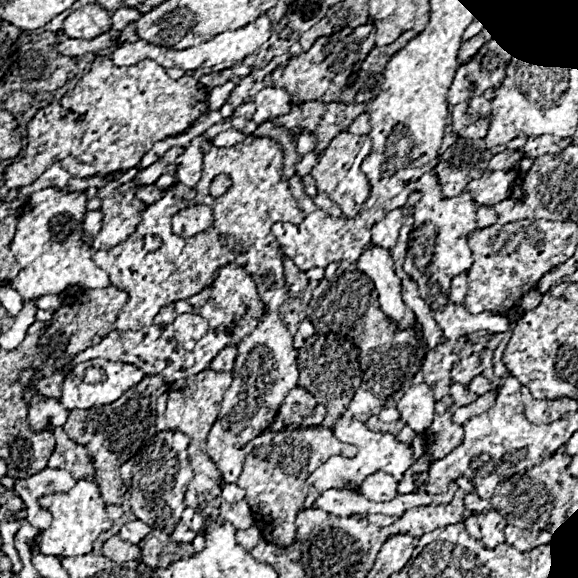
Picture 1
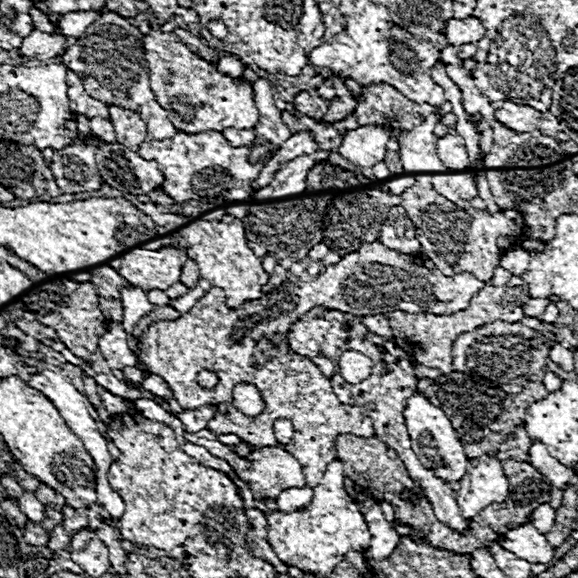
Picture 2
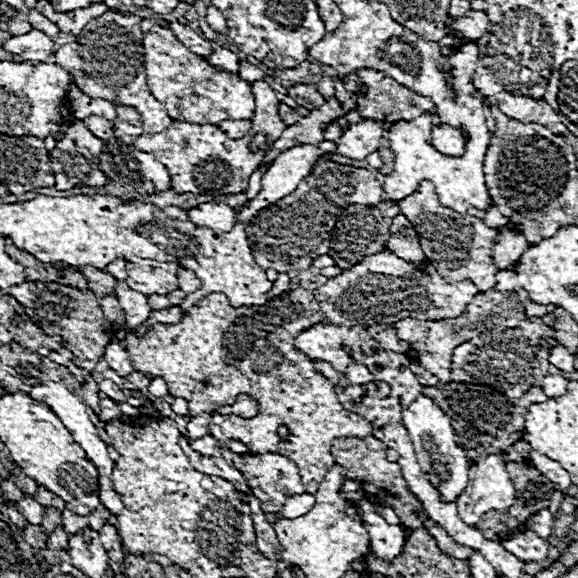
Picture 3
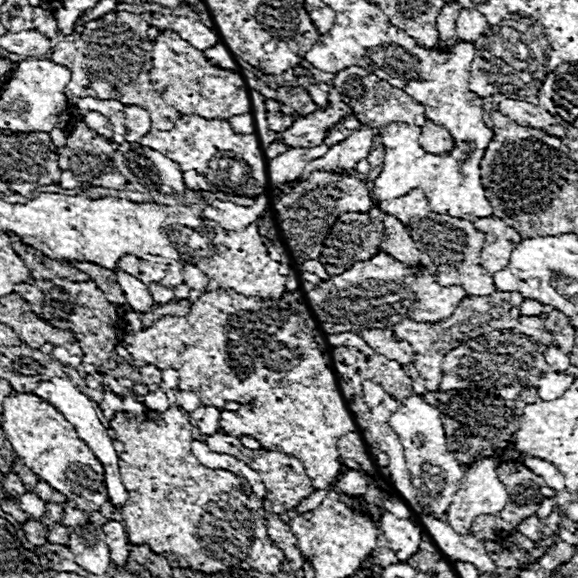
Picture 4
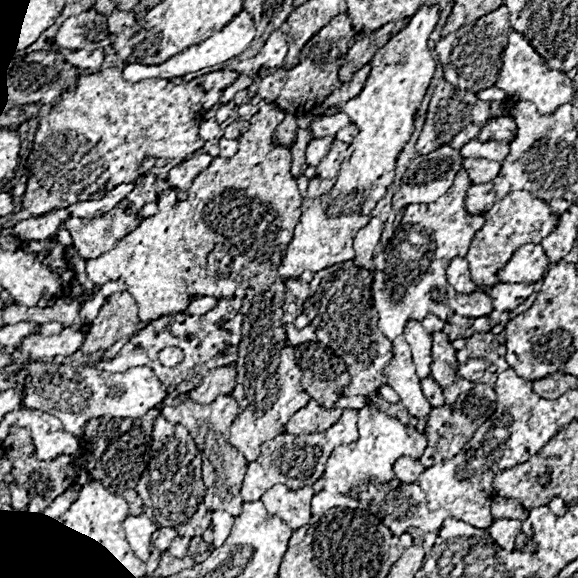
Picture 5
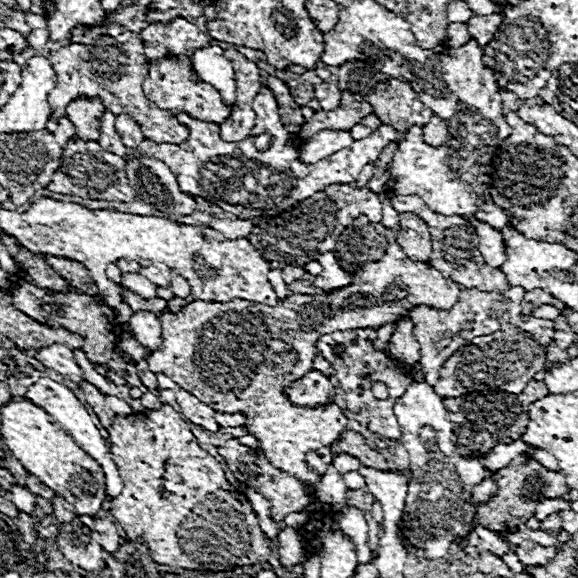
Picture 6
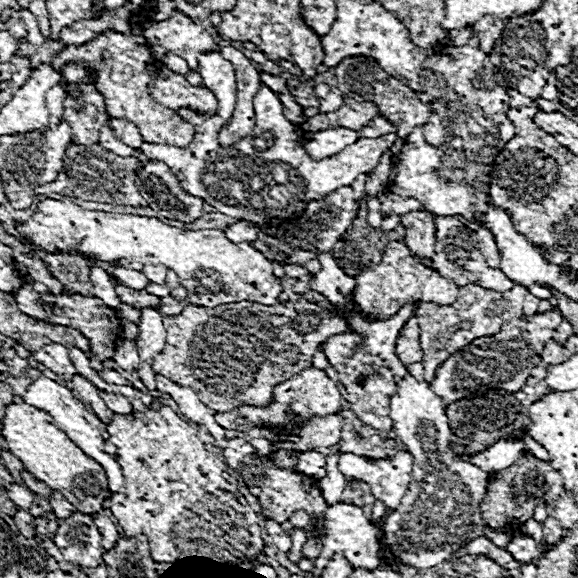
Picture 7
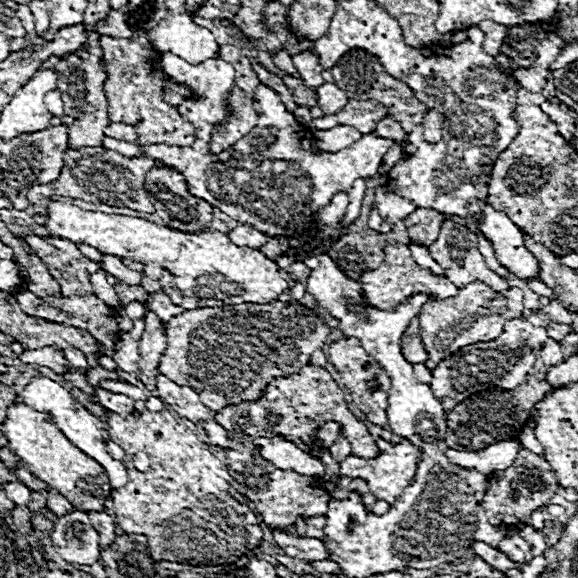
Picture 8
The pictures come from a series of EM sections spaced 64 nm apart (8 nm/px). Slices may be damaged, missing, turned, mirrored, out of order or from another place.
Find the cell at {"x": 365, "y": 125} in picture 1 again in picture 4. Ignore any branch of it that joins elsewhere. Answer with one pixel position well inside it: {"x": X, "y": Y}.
{"x": 129, "y": 263}

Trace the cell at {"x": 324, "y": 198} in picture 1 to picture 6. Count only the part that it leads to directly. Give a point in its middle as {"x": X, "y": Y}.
{"x": 180, "y": 286}

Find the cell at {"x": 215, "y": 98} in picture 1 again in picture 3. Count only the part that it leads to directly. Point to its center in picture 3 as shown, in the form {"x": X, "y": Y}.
{"x": 108, "y": 409}

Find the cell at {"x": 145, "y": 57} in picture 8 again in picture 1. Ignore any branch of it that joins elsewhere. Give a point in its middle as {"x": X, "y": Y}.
{"x": 565, "y": 187}

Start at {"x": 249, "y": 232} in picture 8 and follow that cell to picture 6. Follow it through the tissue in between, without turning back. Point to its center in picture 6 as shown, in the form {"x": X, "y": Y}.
{"x": 232, "y": 230}

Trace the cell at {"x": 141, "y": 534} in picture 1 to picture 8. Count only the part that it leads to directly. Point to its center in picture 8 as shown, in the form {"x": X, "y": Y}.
{"x": 551, "y": 353}

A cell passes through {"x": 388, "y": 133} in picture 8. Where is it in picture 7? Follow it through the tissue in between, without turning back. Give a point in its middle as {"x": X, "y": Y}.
{"x": 381, "y": 126}

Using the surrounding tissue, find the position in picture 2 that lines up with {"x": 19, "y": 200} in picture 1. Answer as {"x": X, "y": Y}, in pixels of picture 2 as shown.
{"x": 282, "y": 570}

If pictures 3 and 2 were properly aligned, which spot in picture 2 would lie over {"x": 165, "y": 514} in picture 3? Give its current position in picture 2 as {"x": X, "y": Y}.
{"x": 164, "y": 509}

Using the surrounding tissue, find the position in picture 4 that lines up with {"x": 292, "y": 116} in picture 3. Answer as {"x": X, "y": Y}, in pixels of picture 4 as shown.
{"x": 282, "y": 121}

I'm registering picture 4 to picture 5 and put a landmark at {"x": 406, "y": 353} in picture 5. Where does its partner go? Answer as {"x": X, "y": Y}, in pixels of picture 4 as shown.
{"x": 316, "y": 166}

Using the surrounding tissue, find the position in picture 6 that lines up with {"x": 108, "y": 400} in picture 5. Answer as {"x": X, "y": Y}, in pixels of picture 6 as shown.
{"x": 437, "y": 441}

